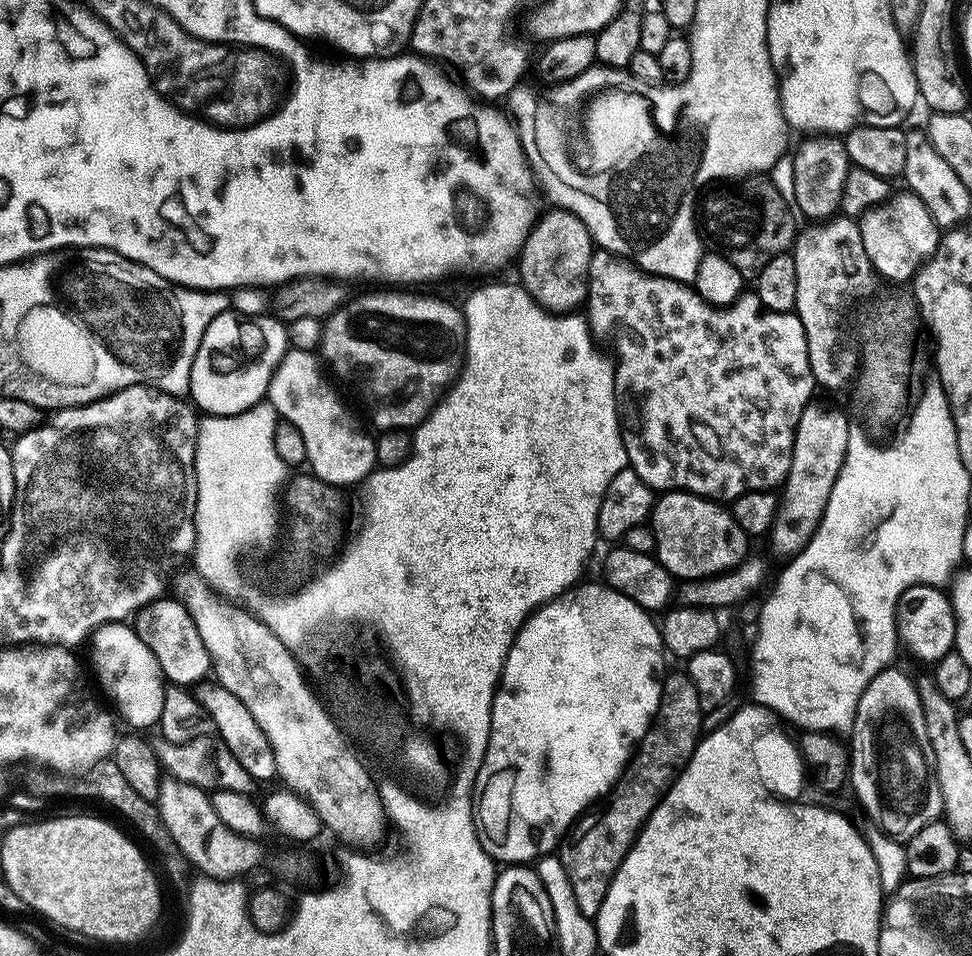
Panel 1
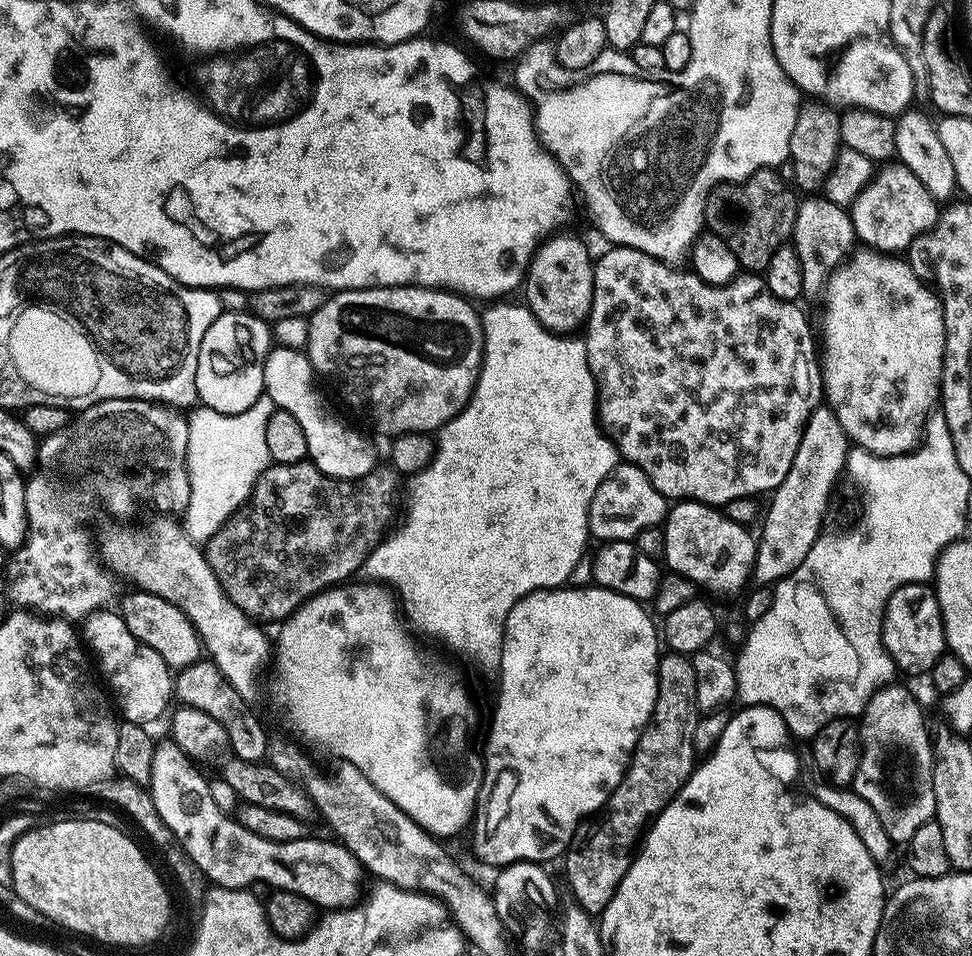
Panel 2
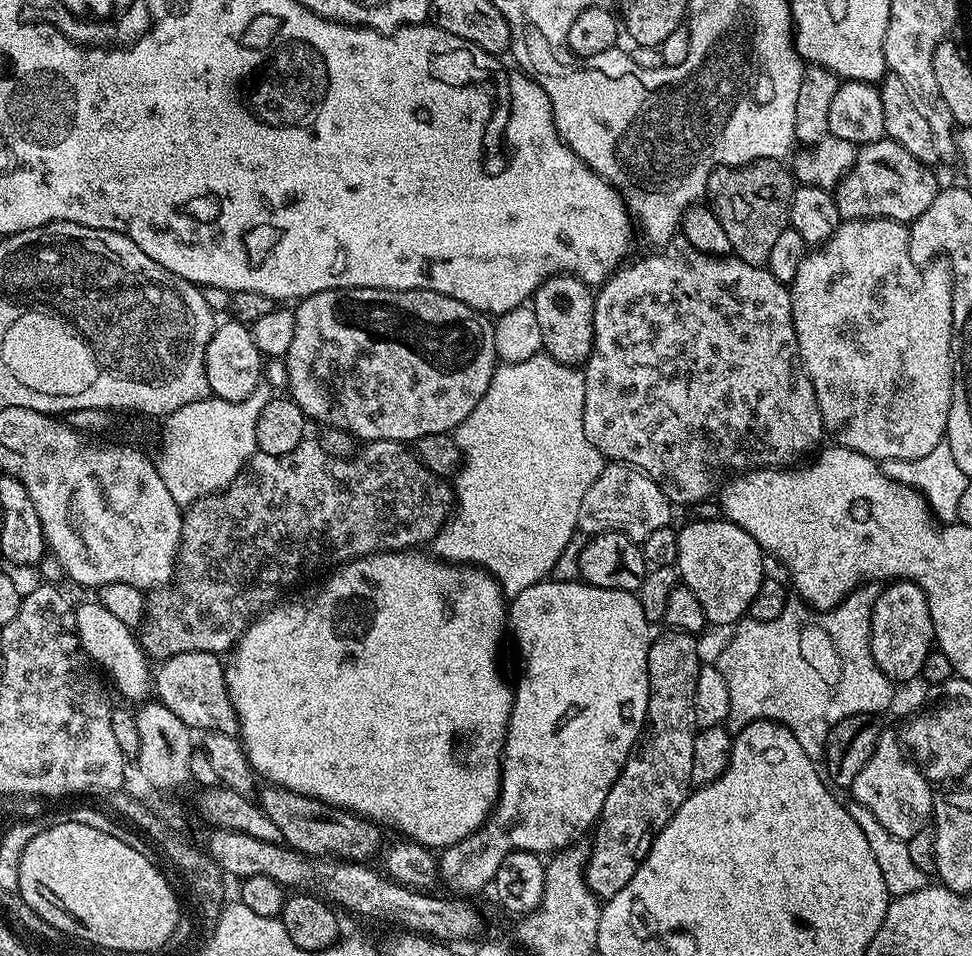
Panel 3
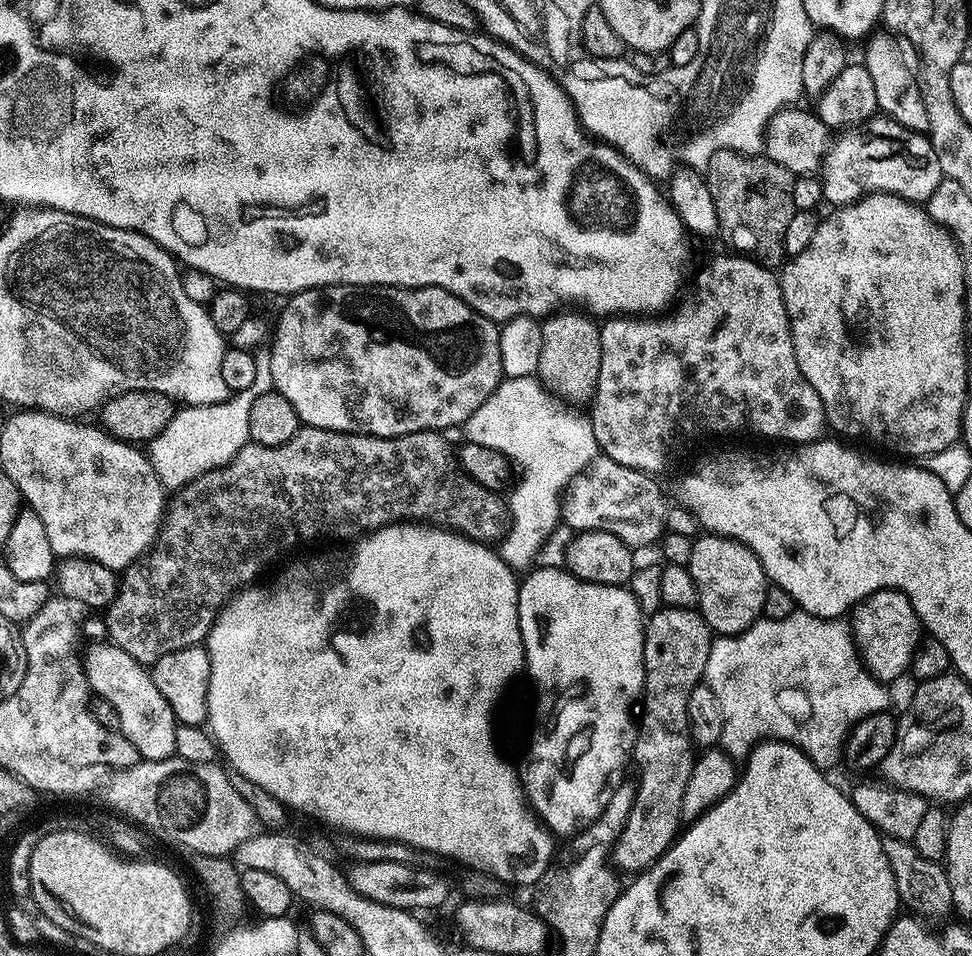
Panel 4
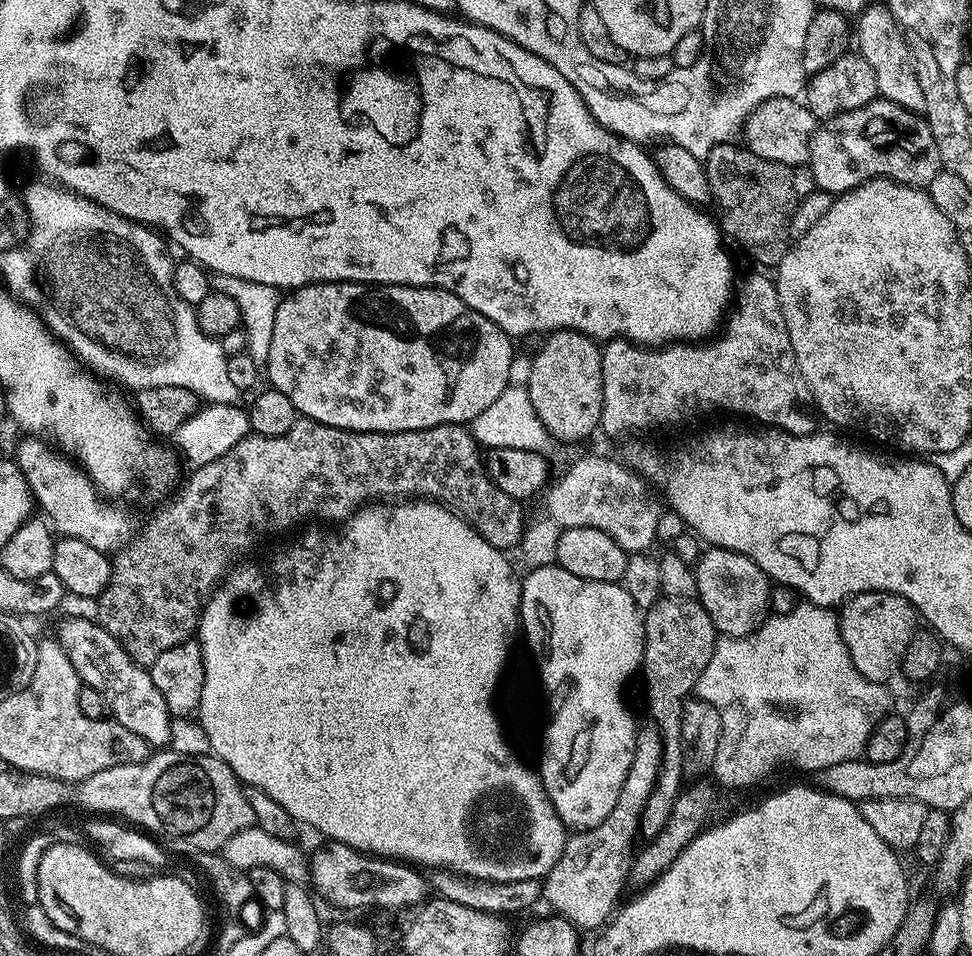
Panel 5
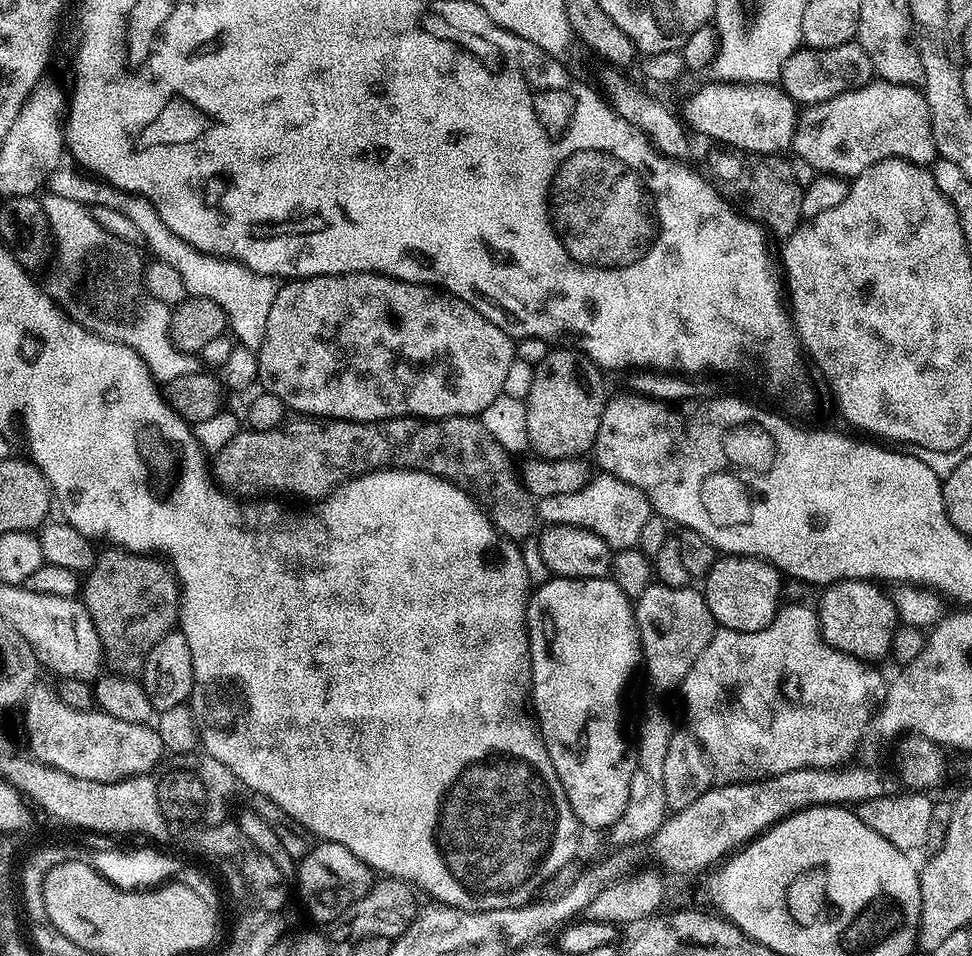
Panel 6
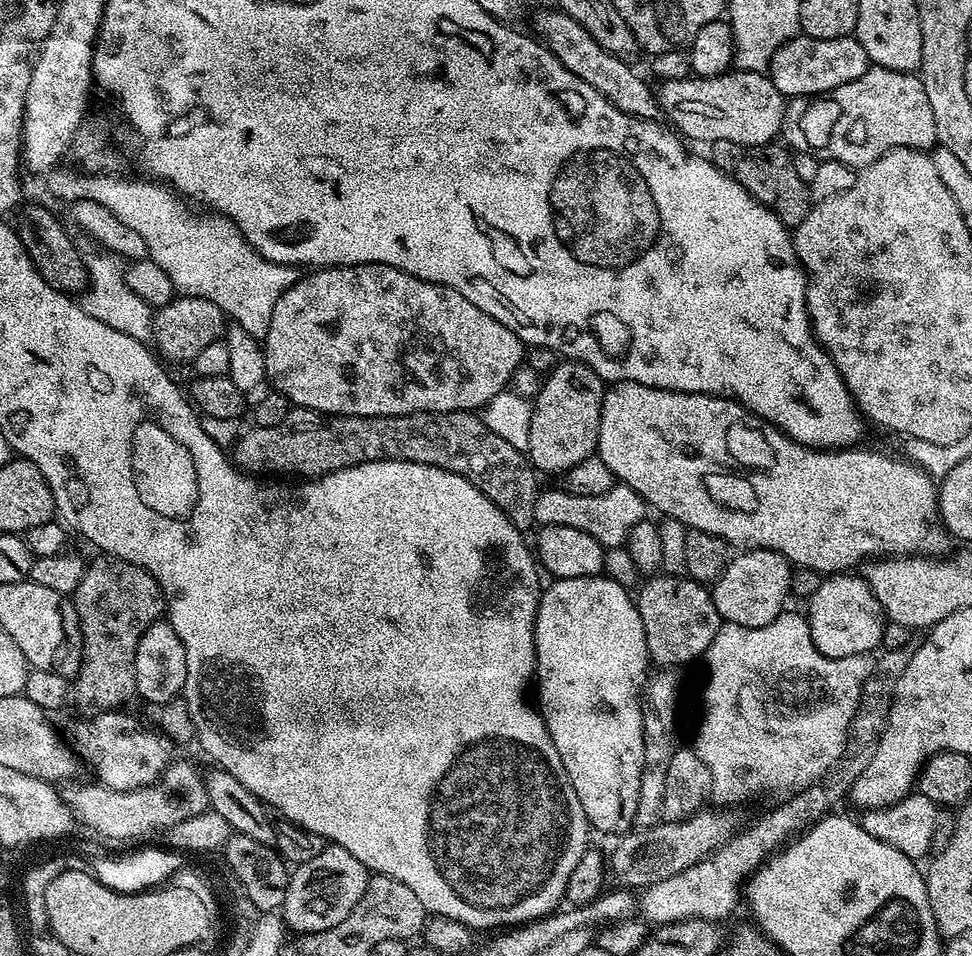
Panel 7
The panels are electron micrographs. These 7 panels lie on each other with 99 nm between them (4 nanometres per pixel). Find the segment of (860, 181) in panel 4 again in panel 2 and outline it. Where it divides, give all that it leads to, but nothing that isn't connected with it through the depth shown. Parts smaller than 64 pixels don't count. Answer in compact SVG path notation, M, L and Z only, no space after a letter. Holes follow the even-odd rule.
M888 162L873 175L872 180L861 190L858 198L850 206L857 241L869 249L889 254L903 253L923 232L936 224L940 217L941 205L918 182L918 177L910 174L906 165Z

